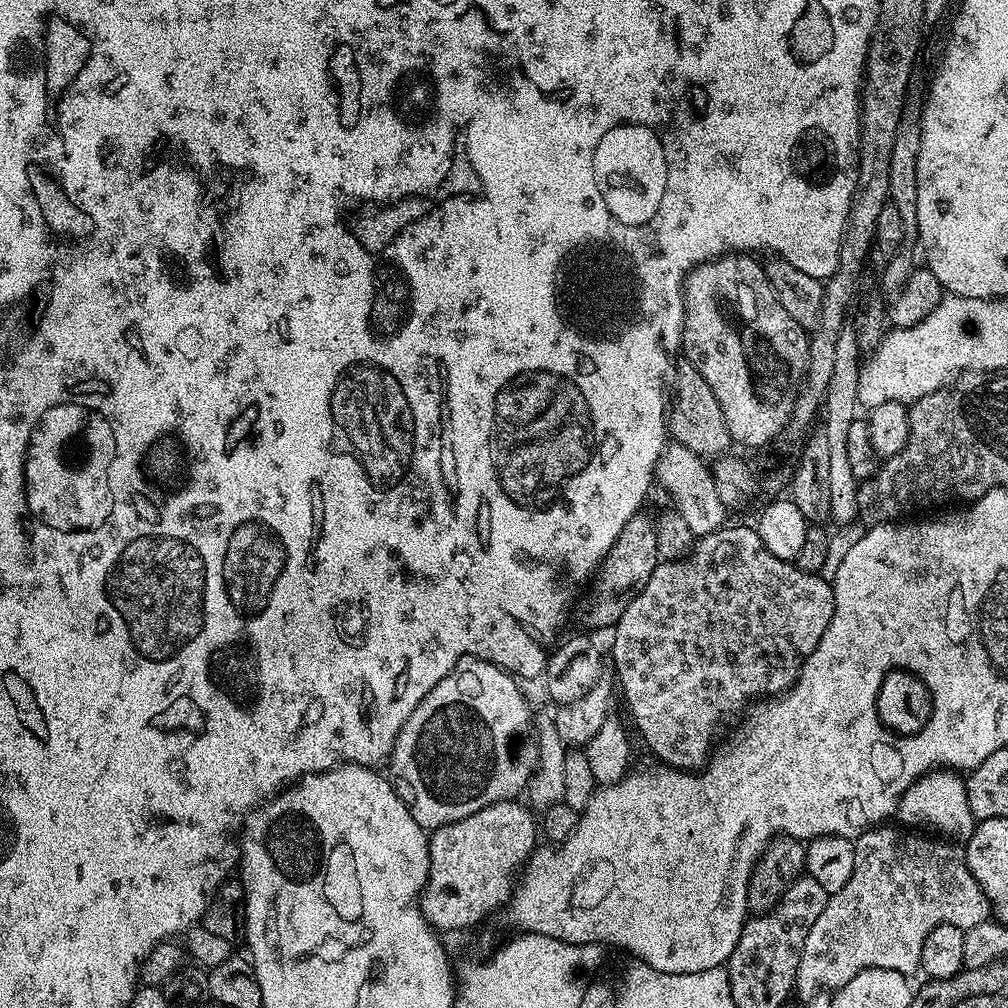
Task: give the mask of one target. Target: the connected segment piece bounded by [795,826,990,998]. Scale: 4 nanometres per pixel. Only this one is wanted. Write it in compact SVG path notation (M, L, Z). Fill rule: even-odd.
M892 826L869 828L855 837L854 874L850 874L850 882L846 882L842 890L829 895L825 910L815 919L802 946L795 983L795 991L801 992L801 997L846 986L854 974L862 974L862 970L871 968L915 973L920 967L922 942L926 942L926 934L930 934L934 926L953 924L967 930L989 919L988 899L974 874L970 874L965 849L959 843L888 827Z

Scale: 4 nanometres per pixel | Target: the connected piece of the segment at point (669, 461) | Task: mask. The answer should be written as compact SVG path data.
M669 443L661 454L660 461L656 463L654 480L672 495L672 500L676 503L673 504L675 511L680 512L682 518L686 518L686 526L690 526L693 537L699 538L725 527L726 505L705 457L694 454L694 450L688 450L680 443Z

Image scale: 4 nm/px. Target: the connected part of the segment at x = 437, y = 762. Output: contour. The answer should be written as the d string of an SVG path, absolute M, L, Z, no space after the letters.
M466 656L456 663L454 670L450 670L450 674L446 674L446 678L442 678L442 682L438 682L438 686L434 686L434 690L430 690L430 694L426 694L426 698L410 714L410 718L404 723L400 733L397 734L392 747L390 779L392 787L396 789L396 793L402 798L406 810L410 810L414 822L418 822L420 828L435 830L446 826L450 822L470 818L470 814L478 814L478 810L482 810L494 802L515 800L525 791L532 772L536 770L536 741L533 739L534 712L533 709L528 709L528 700L520 693L519 686L521 687L517 677L513 676L511 672L505 672L503 668L499 668L496 664L491 664L485 660L480 660L477 656Z

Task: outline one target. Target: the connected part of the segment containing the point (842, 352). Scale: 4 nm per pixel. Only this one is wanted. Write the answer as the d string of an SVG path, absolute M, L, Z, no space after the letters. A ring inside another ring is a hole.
M845 323L838 338L838 347L834 350L834 374L830 378L828 393L824 396L822 434L826 442L830 442L830 520L836 524L857 523L860 515L858 506L858 490L860 484L854 470L850 470L850 454L846 454L846 438L850 434L850 426L858 419L858 378L862 353L857 340L858 328L855 323Z

